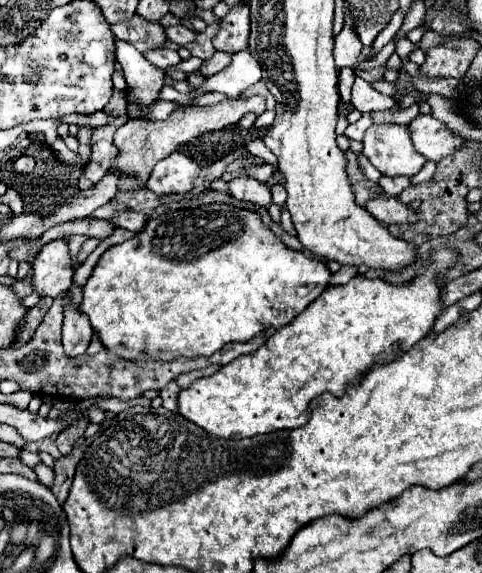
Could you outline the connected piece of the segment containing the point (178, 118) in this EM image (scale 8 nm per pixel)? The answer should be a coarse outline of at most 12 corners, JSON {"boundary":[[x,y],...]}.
{"boundary":[[264,96],[186,106],[164,122],[130,118],[114,134],[116,172],[146,186],[154,164],[192,138],[260,116]]}

